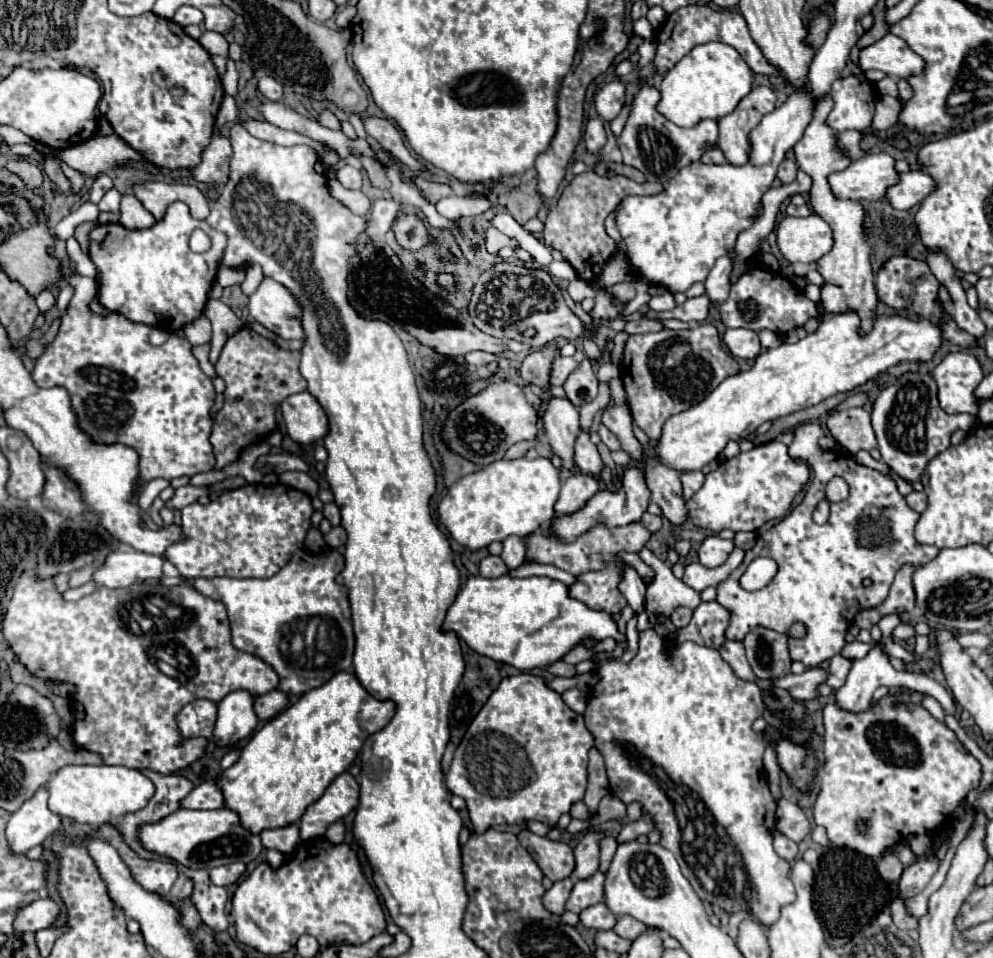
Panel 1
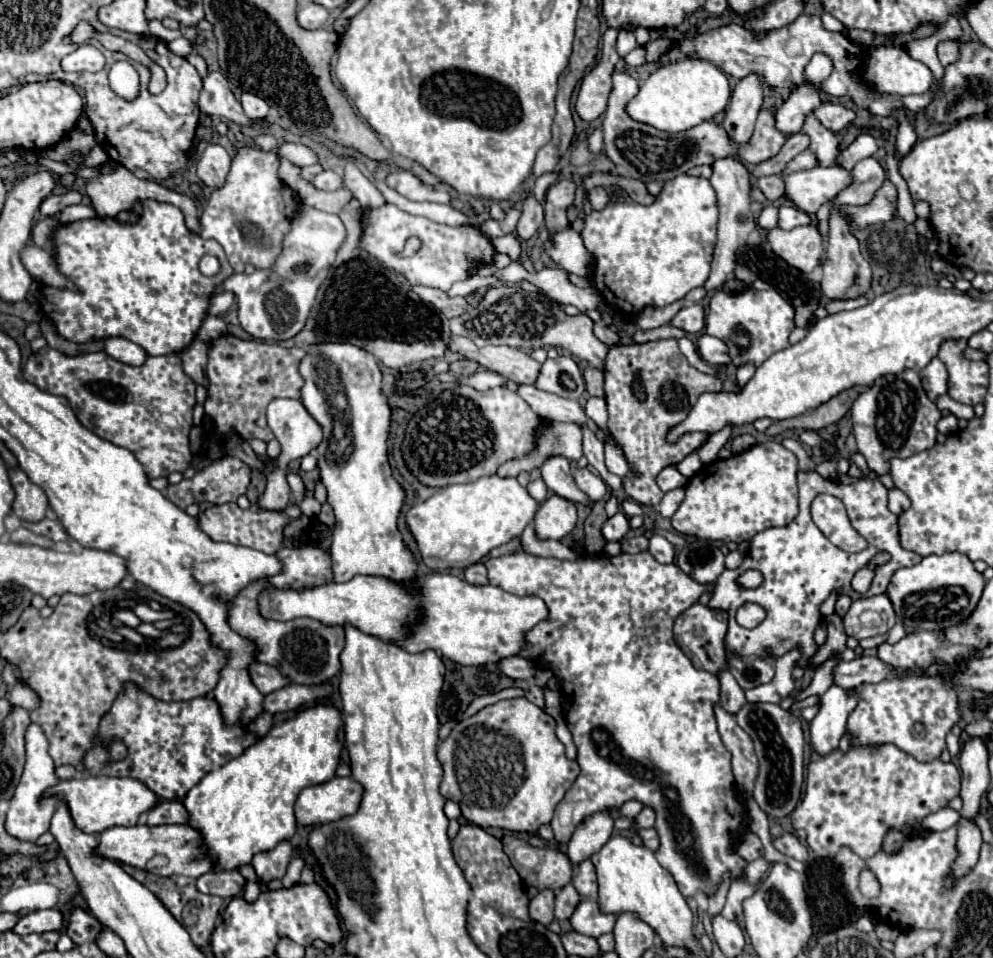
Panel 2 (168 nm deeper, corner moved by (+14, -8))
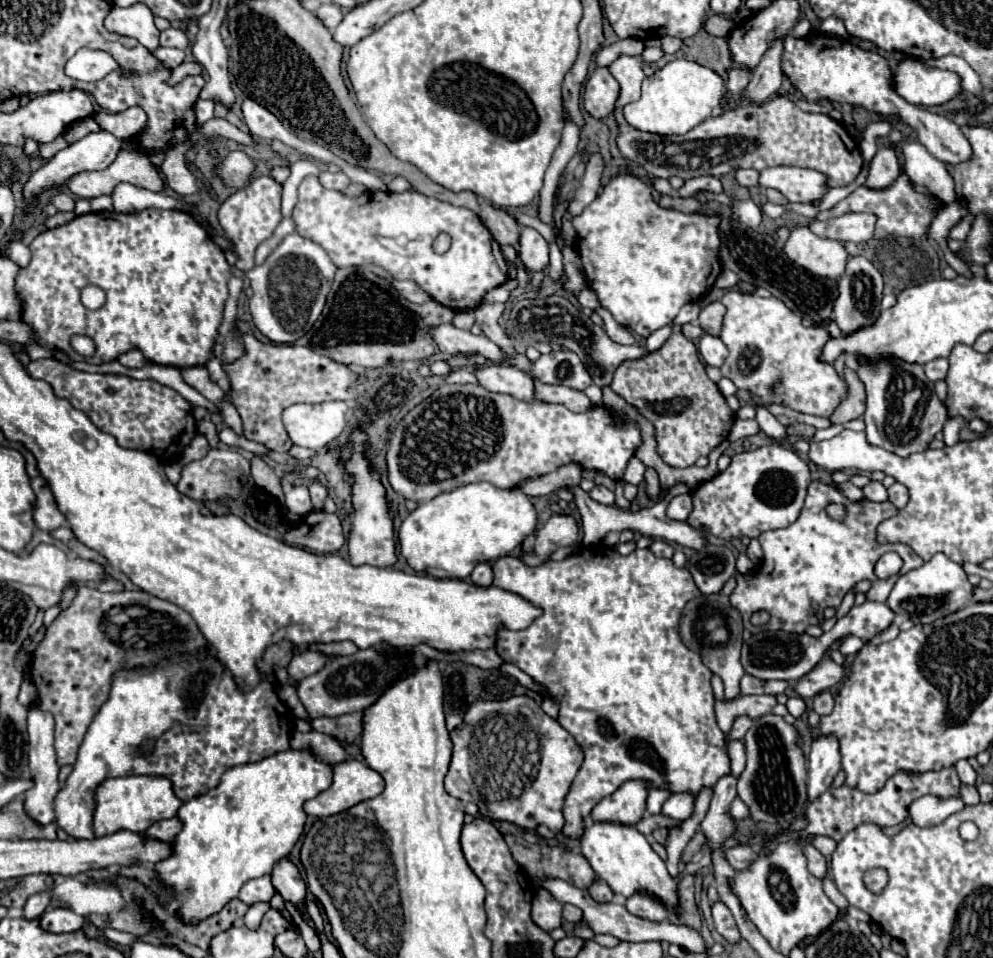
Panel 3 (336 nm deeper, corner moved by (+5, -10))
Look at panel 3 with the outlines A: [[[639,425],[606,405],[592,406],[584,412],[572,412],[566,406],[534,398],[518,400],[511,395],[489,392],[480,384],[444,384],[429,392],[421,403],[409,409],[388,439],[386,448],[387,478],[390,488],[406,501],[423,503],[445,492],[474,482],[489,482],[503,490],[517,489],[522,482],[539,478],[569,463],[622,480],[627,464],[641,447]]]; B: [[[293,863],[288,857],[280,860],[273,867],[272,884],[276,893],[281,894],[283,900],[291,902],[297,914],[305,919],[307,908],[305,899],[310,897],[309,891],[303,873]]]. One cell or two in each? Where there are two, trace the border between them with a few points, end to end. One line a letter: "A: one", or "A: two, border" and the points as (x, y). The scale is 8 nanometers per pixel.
A: one
B: one

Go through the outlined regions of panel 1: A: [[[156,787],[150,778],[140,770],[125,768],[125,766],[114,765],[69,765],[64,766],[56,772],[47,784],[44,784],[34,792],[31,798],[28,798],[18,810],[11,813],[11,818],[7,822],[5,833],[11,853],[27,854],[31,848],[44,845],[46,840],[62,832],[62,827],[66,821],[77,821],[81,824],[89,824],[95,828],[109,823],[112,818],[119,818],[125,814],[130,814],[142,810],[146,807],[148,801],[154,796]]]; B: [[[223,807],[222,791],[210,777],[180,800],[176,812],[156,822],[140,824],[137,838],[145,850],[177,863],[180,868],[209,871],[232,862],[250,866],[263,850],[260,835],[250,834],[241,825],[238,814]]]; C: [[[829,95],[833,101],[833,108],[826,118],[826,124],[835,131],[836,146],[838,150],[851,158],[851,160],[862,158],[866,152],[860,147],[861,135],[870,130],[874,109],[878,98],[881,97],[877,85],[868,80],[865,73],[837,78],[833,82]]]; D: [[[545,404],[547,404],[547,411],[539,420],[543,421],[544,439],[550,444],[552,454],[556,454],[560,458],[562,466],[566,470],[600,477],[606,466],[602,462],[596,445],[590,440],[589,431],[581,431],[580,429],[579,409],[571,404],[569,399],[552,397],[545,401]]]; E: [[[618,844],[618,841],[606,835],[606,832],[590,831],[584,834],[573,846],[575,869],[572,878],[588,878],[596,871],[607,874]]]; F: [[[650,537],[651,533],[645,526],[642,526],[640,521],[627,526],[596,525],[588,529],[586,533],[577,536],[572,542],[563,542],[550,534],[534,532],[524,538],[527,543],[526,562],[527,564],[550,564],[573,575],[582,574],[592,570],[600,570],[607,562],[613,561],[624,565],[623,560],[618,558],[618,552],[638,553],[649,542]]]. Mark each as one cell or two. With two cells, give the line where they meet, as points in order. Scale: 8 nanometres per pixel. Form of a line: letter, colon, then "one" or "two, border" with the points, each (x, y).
A: two, border (47, 784), (47, 806), (52, 811), (59, 813), (64, 820)
B: two, border (222, 807), (216, 809), (179, 809)
C: two, border (835, 133), (845, 129), (856, 129), (861, 134)
D: two, border (581, 431), (577, 435), (573, 448), (576, 470)
E: two, border (606, 836), (599, 842), (599, 870)
F: one

